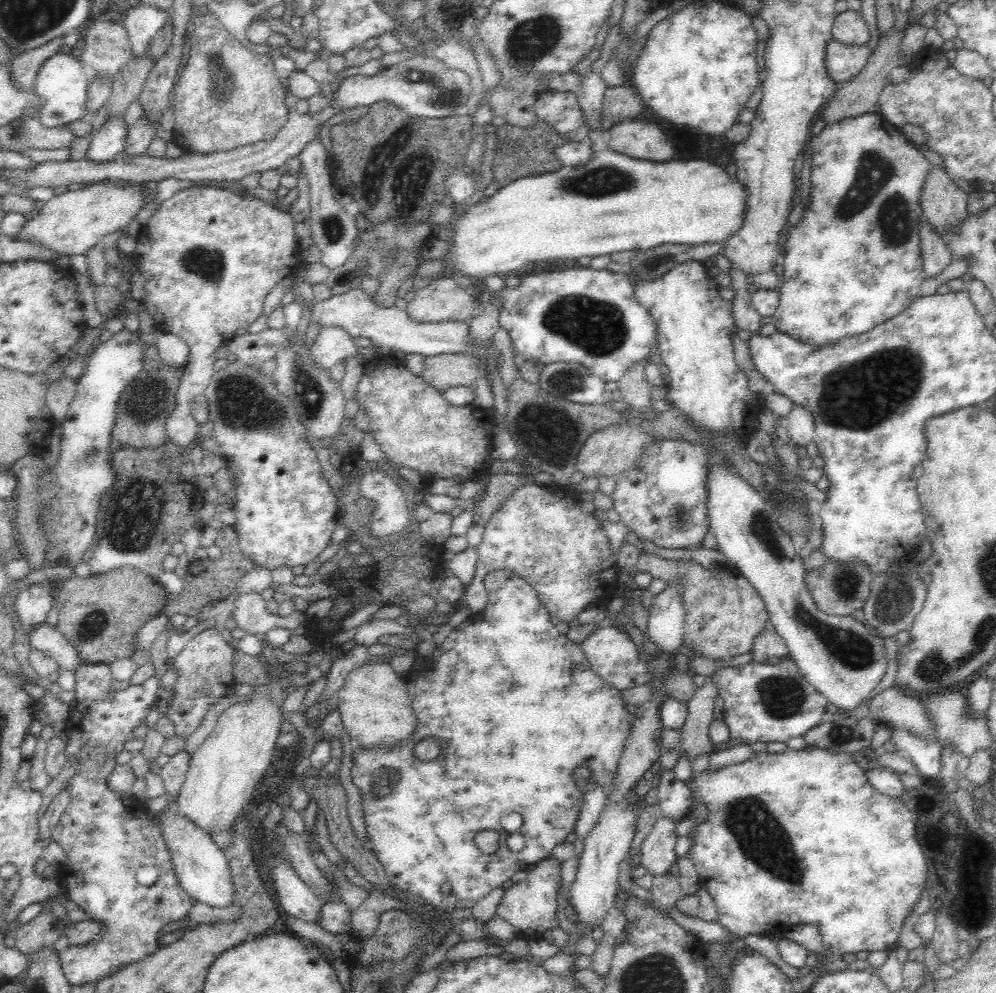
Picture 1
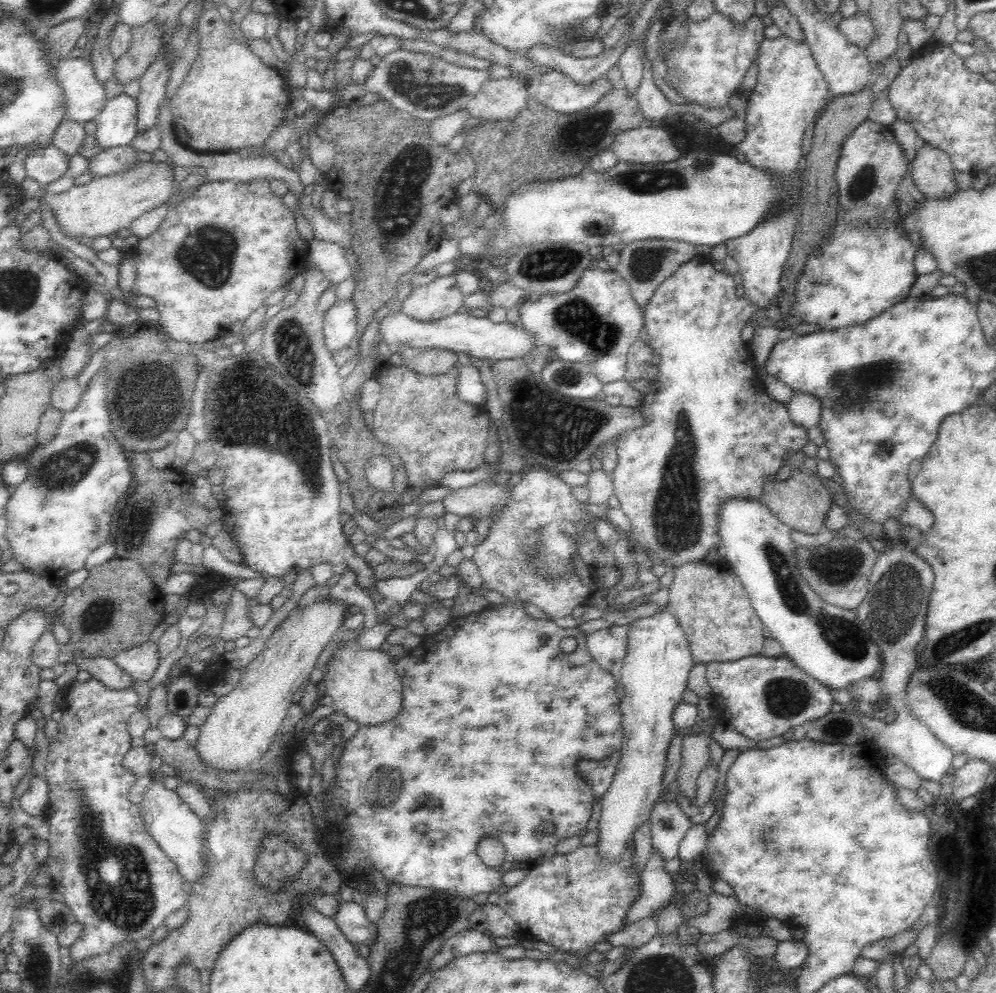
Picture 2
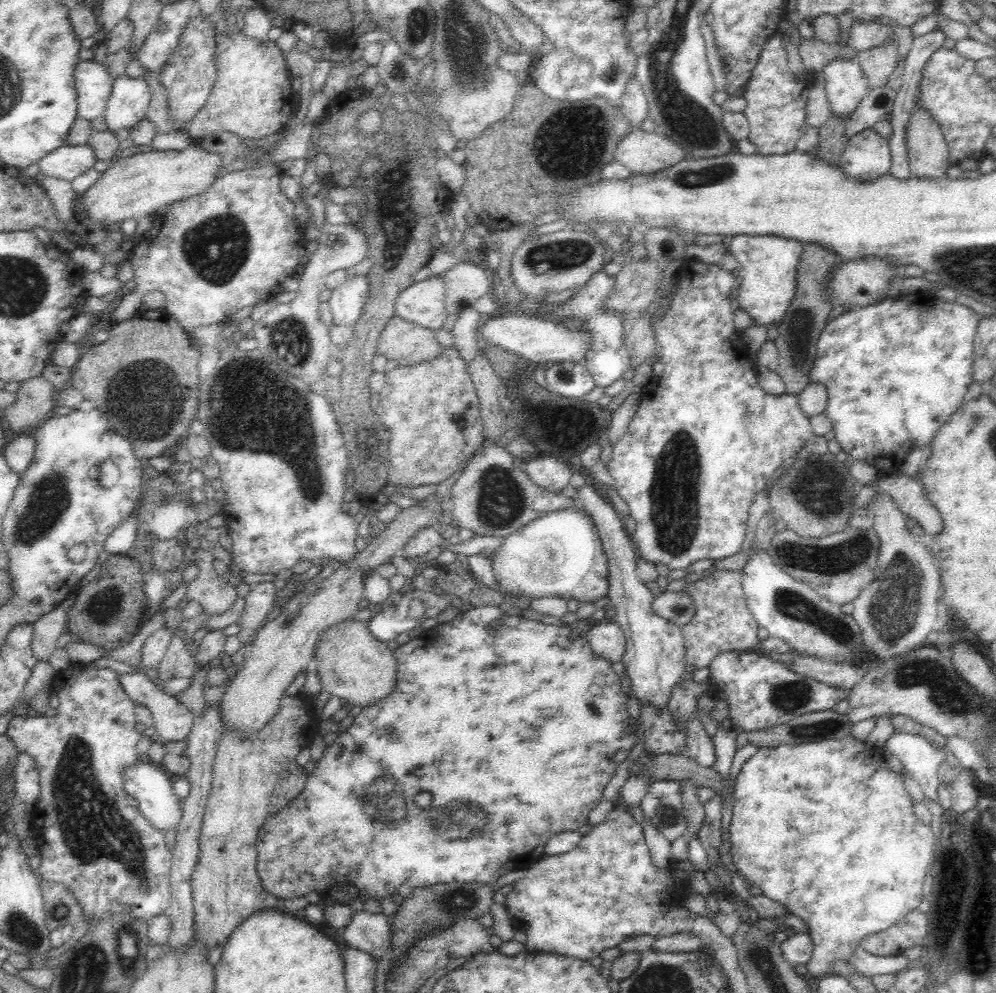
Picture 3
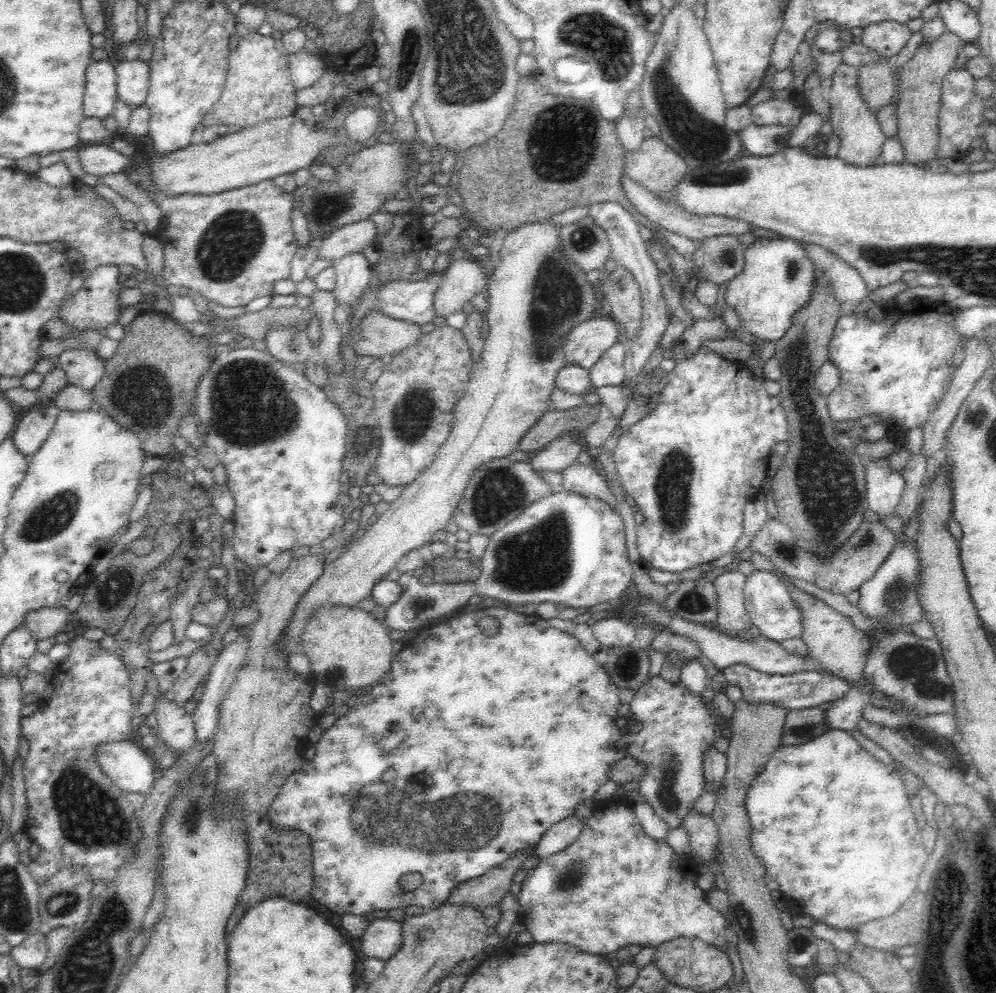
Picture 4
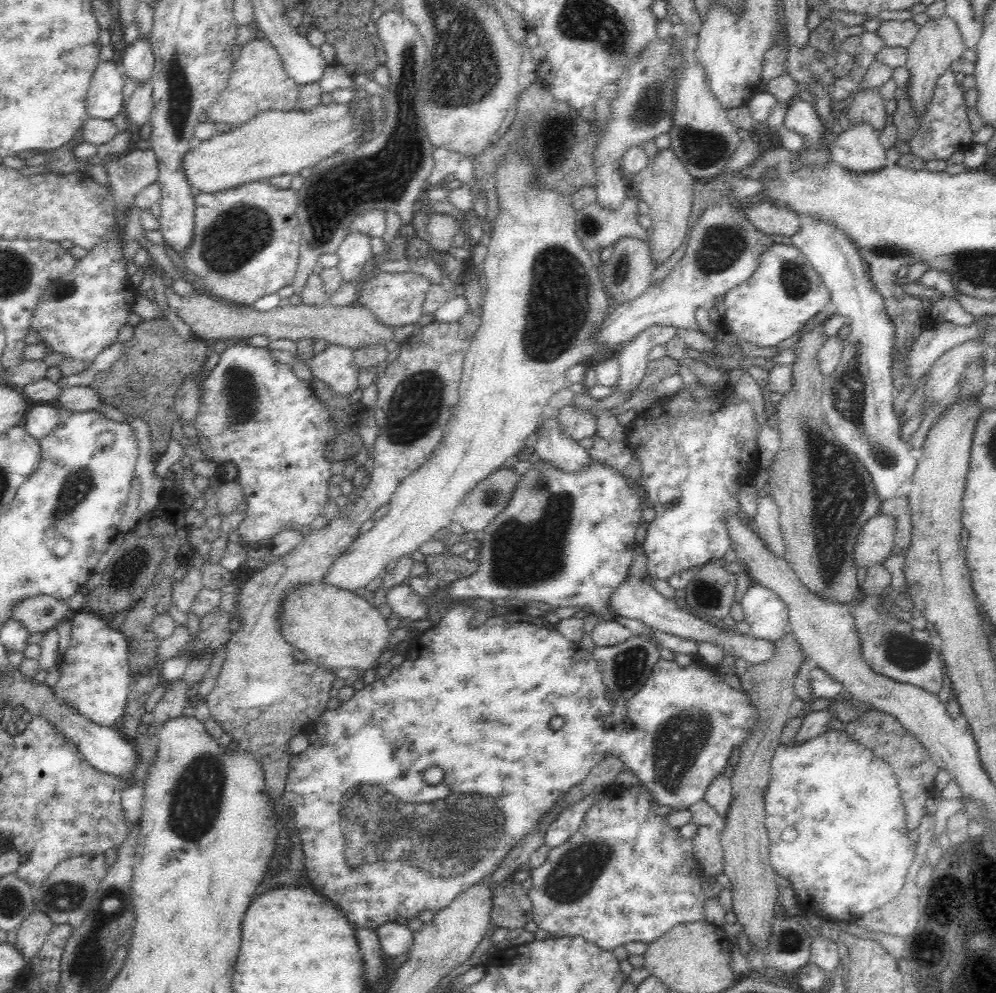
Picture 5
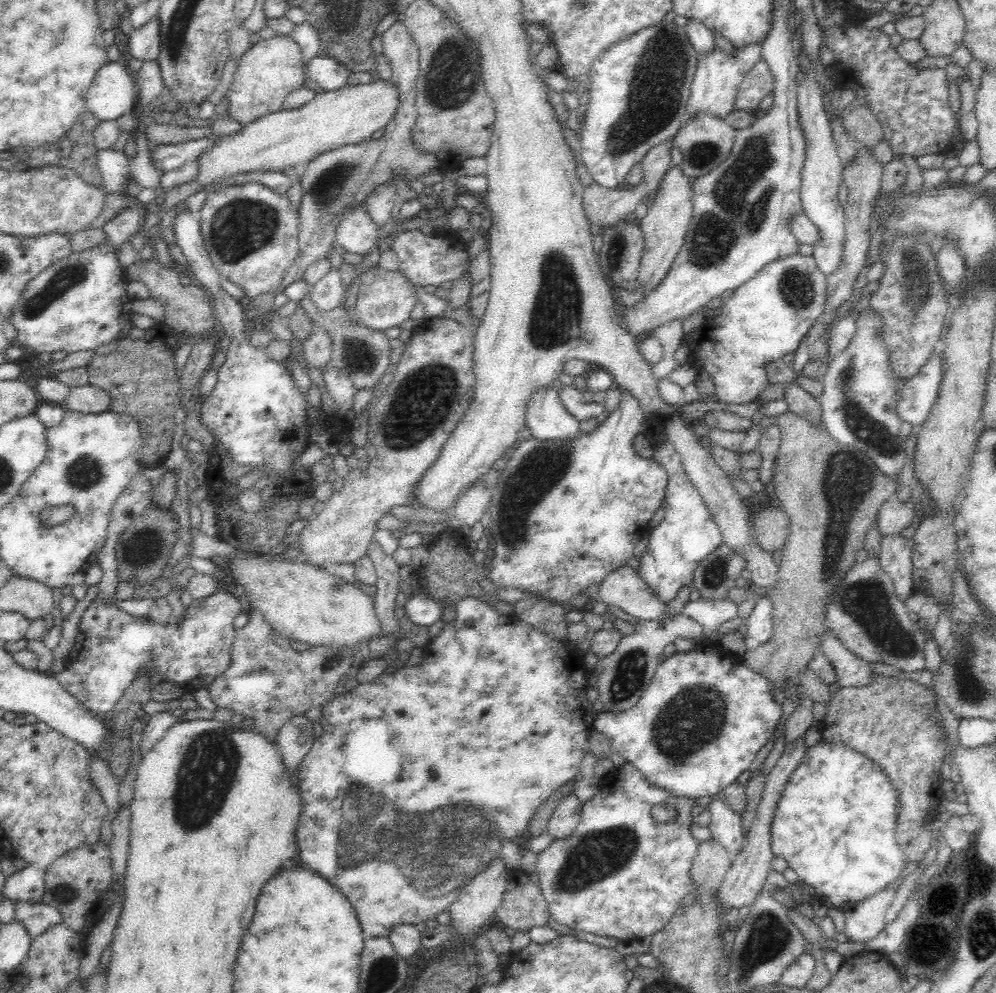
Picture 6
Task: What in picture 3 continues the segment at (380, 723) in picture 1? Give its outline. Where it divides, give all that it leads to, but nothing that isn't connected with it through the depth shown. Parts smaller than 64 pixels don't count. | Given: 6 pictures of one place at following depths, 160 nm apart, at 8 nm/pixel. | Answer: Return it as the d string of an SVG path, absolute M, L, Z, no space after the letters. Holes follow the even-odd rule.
M346 619L339 625L326 629L319 641L315 652L319 662L316 666L317 676L321 682L321 688L331 696L336 696L349 708L360 706L363 709L375 705L392 694L397 681L397 660L393 651L388 648L387 642L381 642L370 635L366 622Z

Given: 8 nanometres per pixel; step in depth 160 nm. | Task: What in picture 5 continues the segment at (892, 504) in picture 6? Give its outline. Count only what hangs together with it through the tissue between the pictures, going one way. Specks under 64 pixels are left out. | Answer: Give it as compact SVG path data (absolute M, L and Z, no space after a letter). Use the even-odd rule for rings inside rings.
M886 514L870 517L860 530L856 544L854 544L854 567L856 567L856 570L863 568L867 572L872 565L884 563L892 555L895 534L896 519L894 517Z

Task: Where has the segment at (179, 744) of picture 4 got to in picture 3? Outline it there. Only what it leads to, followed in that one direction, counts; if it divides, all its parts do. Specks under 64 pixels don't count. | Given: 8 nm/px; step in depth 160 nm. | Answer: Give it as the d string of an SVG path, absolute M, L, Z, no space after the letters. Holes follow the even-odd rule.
M140 671L123 673L118 675L118 683L136 704L147 706L152 711L153 727L156 729L156 740L166 740L176 742L185 740L191 731L195 721L195 713L186 709L182 703L172 694L166 694L162 689L158 689L153 679L148 678L146 673Z

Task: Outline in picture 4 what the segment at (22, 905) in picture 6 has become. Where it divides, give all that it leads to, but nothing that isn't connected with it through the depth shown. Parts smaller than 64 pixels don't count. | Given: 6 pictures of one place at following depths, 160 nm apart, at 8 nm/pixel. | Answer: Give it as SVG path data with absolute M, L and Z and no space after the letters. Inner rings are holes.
M39 932L27 936L24 942L11 947L8 956L11 964L16 964L19 968L33 970L42 968L47 957L46 936Z

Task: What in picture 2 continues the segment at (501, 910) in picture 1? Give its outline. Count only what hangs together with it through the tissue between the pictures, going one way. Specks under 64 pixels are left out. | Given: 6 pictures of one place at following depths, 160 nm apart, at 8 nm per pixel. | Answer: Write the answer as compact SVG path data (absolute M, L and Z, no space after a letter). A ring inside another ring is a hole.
M634 845L616 864L603 864L599 858L597 846L580 846L566 855L556 854L544 860L540 865L527 870L522 882L510 887L505 894L499 895L497 906L514 919L522 930L528 928L533 936L546 944L552 944L558 950L574 954L583 959L590 951L590 946L612 932L624 929L624 919L628 910L641 894L641 878L631 870L633 868Z

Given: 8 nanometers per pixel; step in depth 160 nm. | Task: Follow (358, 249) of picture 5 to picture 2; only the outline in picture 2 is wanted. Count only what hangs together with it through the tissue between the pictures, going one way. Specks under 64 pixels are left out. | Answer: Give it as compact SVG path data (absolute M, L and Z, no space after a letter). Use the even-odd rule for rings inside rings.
M352 299L335 302L323 315L324 345L331 354L350 348L356 333L356 307Z

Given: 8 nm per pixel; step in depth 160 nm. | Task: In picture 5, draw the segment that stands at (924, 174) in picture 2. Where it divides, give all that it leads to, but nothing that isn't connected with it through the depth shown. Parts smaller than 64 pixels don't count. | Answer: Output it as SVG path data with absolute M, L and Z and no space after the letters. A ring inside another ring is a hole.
M942 15L940 20L929 20L925 26L919 28L915 39L907 48L908 58L904 64L909 73L904 93L911 104L915 120L923 117L930 99L933 99L937 80L950 70L954 61L961 58L964 50L966 47L957 25L946 15Z

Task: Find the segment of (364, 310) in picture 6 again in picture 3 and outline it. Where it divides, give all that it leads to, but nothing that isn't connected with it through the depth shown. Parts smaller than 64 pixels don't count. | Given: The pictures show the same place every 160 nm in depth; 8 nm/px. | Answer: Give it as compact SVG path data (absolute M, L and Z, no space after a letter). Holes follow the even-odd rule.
M429 276L418 283L412 283L408 288L401 290L395 300L395 316L408 322L437 331L444 327L449 312L445 305L444 279L442 276Z

